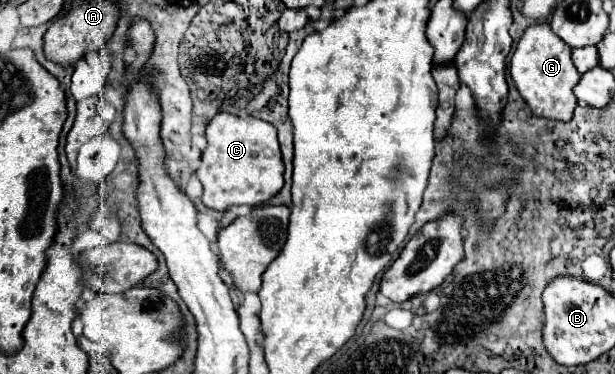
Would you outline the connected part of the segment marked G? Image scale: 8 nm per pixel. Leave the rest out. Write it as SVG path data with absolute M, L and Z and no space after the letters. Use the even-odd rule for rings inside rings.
M548 23L532 25L524 31L512 55L510 75L516 83L518 93L522 95L522 99L526 101L526 105L536 117L562 121L562 123L572 119L572 113L576 109L576 97L572 89L576 87L580 73L572 63L572 49L564 41L560 41L556 33L552 33Z

